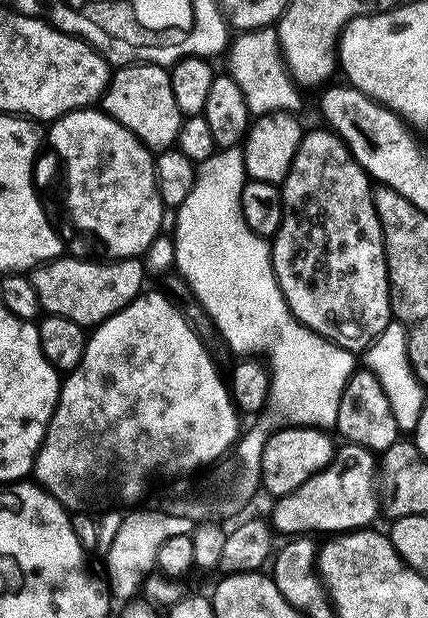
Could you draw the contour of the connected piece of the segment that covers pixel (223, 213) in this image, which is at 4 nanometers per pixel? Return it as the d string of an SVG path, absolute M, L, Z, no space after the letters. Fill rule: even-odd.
M242 147L219 148L212 156L205 158L205 162L197 165L195 170L195 181L193 182L193 190L189 190L189 198L185 198L185 202L181 202L181 206L174 209L175 216L175 232L173 231L173 239L175 242L175 268L178 275L187 281L187 285L193 290L193 294L201 302L201 306L207 312L207 316L215 324L215 329L219 331L220 337L228 349L232 348L235 352L240 352L243 358L263 358L266 367L269 369L270 375L270 392L267 394L267 402L265 411L258 417L259 428L263 434L270 433L272 430L278 430L284 426L294 426L296 428L322 428L331 430L335 428L337 422L337 406L341 406L341 394L345 390L345 386L349 382L351 373L356 371L357 360L356 353L345 350L341 346L337 346L332 340L326 340L324 336L319 336L313 330L309 330L296 320L295 316L289 310L289 306L283 297L283 291L279 288L279 283L275 277L273 270L273 262L271 261L271 246L264 237L258 236L253 230L249 230L249 226L245 222L245 218L241 214L241 190L247 185L249 177L245 170L245 158L243 157Z

